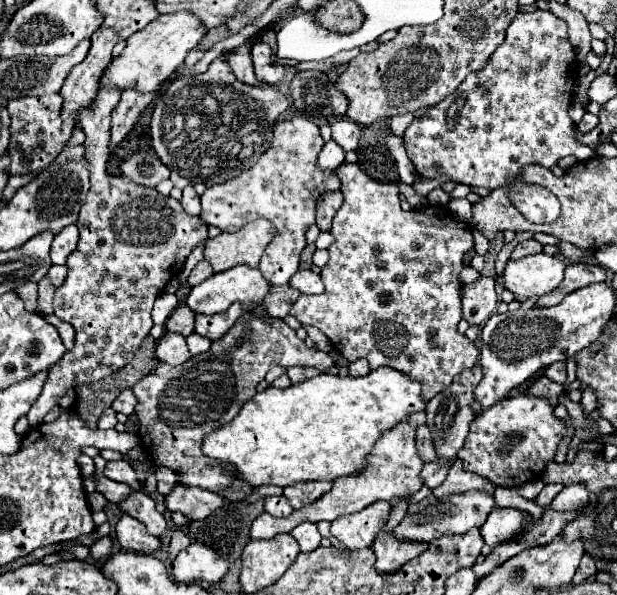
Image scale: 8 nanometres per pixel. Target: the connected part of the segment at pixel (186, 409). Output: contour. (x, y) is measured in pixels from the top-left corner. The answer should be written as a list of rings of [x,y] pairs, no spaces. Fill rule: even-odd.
[[[251,315],[249,319],[239,319],[221,339],[213,341],[209,351],[193,355],[183,365],[171,367],[159,363],[155,371],[133,385],[133,393],[139,401],[135,407],[139,417],[139,437],[149,459],[155,465],[181,471],[183,485],[205,487],[217,495],[227,491],[239,481],[237,471],[225,461],[203,455],[203,437],[233,421],[245,401],[257,393],[255,385],[265,379],[265,373],[275,365],[327,371],[333,367],[333,359],[323,351],[307,349],[283,319],[269,317],[263,321],[257,315]]]

